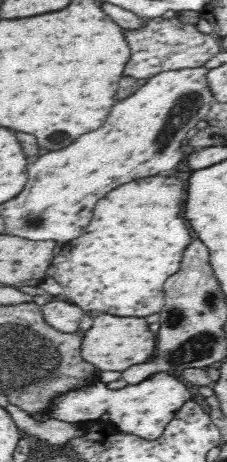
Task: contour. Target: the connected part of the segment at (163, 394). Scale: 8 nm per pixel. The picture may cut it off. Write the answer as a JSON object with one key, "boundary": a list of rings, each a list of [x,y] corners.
{"boundary":[[[156,373],[140,381],[140,385],[126,385],[118,391],[107,389],[106,384],[97,381],[94,385],[63,393],[51,402],[48,414],[52,418],[68,422],[108,413],[109,423],[120,432],[153,440],[164,433],[175,413],[190,399],[188,387],[180,383],[173,373]]]}

